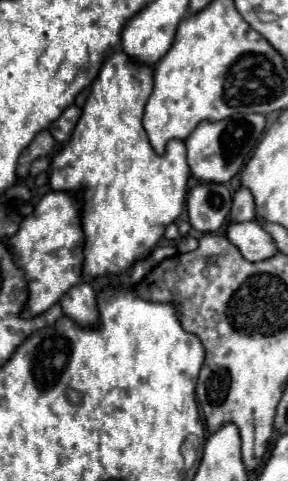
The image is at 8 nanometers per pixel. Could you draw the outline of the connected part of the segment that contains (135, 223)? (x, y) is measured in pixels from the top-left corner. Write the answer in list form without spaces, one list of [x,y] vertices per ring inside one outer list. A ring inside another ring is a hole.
[[[116,51],[114,55],[110,55],[110,57],[104,61],[104,65],[102,65],[102,69],[100,69],[96,81],[92,81],[92,85],[90,85],[90,95],[88,95],[86,105],[84,105],[84,109],[82,109],[82,117],[78,119],[78,123],[76,123],[76,127],[74,127],[74,131],[72,131],[68,143],[66,143],[66,145],[54,155],[54,159],[52,159],[52,167],[50,167],[50,185],[52,185],[52,189],[54,189],[54,191],[70,191],[70,193],[76,193],[76,195],[80,195],[80,197],[84,199],[84,213],[82,213],[82,227],[84,227],[84,235],[86,235],[86,245],[84,245],[84,257],[86,257],[86,259],[84,259],[84,275],[86,275],[88,279],[90,279],[90,277],[98,277],[98,275],[108,275],[108,273],[124,273],[124,271],[126,271],[128,267],[132,267],[138,259],[146,257],[146,255],[152,251],[152,247],[162,239],[166,225],[174,223],[176,217],[182,213],[182,207],[184,207],[186,189],[188,189],[186,183],[188,183],[188,177],[190,177],[190,167],[188,167],[188,163],[186,163],[186,145],[184,145],[184,141],[180,141],[180,139],[172,139],[172,141],[166,145],[164,155],[158,155],[158,153],[152,149],[152,145],[150,145],[150,141],[148,141],[148,137],[146,137],[146,131],[144,131],[144,127],[142,127],[144,105],[146,105],[146,101],[148,101],[148,97],[150,97],[150,91],[152,91],[152,67],[140,65],[138,61],[130,59],[124,51]]]

